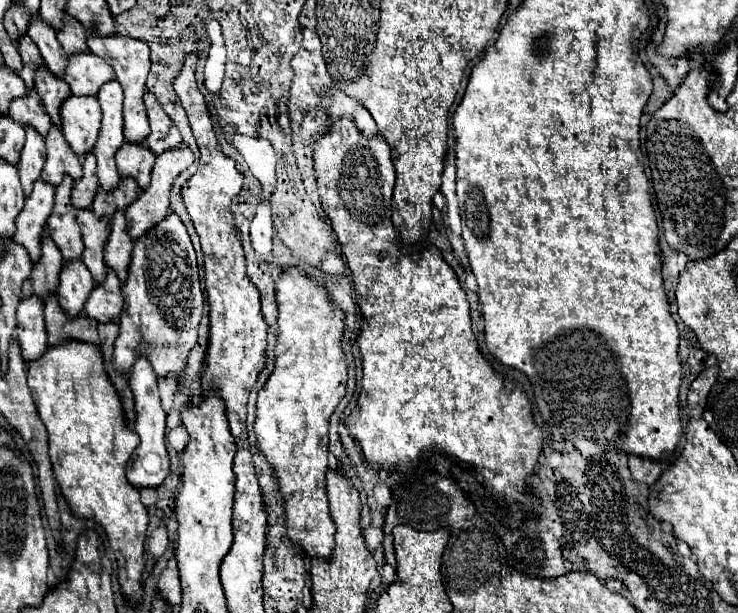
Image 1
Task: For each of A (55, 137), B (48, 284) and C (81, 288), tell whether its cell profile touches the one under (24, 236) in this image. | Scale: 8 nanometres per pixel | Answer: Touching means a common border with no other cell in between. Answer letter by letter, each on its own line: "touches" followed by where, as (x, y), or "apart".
A: touches (47, 182)
B: touches (39, 246)
C: apart

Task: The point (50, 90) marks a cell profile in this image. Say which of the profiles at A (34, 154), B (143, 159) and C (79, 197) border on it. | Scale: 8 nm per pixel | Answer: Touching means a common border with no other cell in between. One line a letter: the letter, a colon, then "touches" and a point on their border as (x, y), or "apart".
A: apart
B: apart
C: apart

